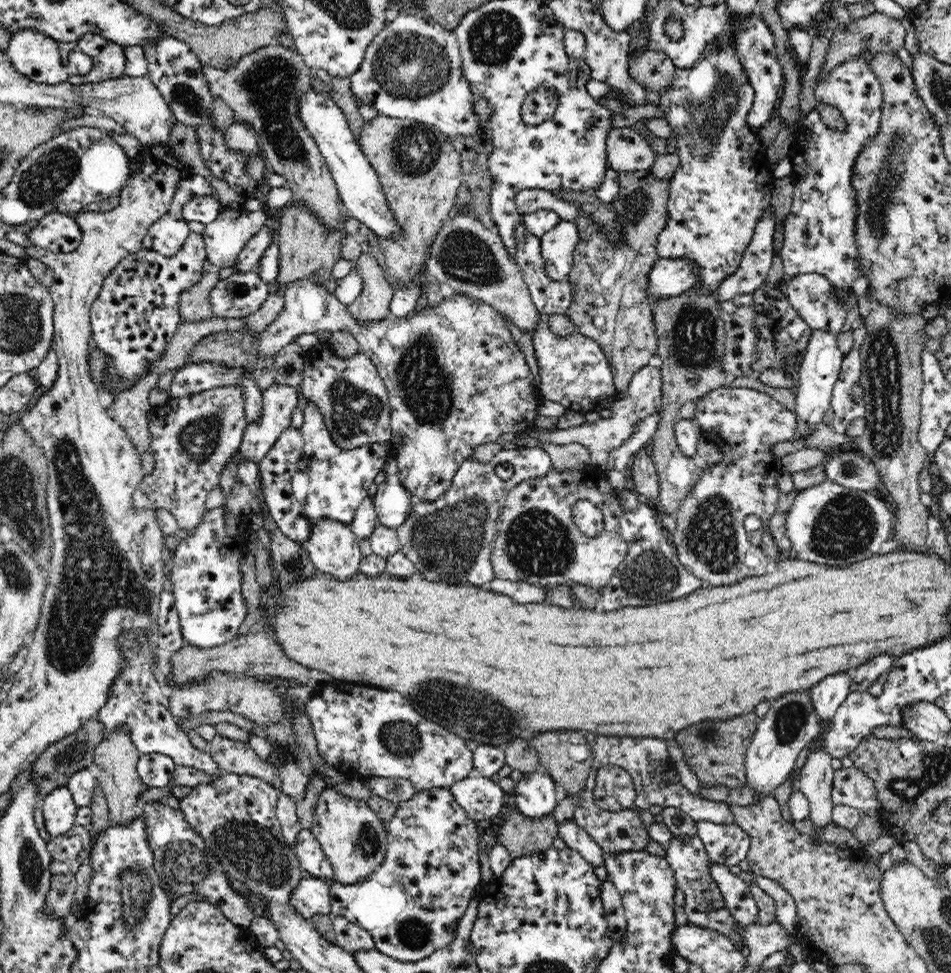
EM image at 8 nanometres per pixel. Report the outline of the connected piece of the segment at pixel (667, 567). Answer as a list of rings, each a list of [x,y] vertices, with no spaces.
[[[642,500],[637,509],[625,511],[619,520],[620,535],[628,543],[628,554],[618,564],[608,584],[601,589],[601,609],[612,611],[625,606],[650,606],[692,594],[704,582],[686,570],[679,561],[674,544],[661,526],[657,507]]]

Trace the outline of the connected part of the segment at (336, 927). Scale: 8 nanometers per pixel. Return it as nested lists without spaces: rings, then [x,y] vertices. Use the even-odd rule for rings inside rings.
[[[333,917],[333,937],[334,943],[350,954],[358,950],[375,949],[372,935],[344,917]]]

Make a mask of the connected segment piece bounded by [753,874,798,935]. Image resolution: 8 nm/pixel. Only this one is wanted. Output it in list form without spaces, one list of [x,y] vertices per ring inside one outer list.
[[[754,874],[753,883],[761,888],[776,905],[777,921],[790,935],[795,935],[798,926],[798,915],[794,899],[780,886],[776,880]]]

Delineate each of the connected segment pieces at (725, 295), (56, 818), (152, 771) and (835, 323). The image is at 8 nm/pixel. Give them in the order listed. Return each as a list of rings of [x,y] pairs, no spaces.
[[[770,206],[755,229],[740,267],[719,284],[717,288],[719,304],[740,294],[750,294],[764,284],[775,256],[772,248],[775,221],[774,208]]]
[[[67,786],[52,790],[43,799],[43,818],[46,830],[51,837],[66,834],[74,827],[77,810],[79,807],[72,798],[72,793]]]
[[[142,753],[137,762],[137,771],[145,788],[164,788],[171,784],[176,766],[170,756],[161,753]]]
[[[818,273],[800,274],[792,277],[783,288],[790,306],[798,311],[802,320],[810,329],[837,334],[850,331],[859,318],[857,297],[852,288],[844,290],[844,294],[837,294],[830,281]]]

